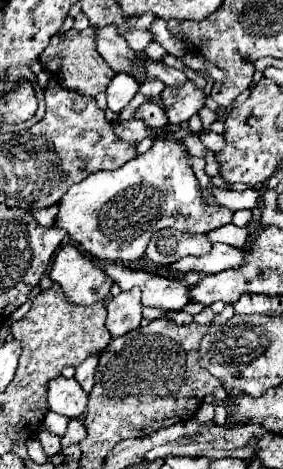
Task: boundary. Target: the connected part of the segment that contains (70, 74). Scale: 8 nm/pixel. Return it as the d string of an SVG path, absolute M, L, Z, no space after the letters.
M94 28L86 30L68 30L52 36L48 48L40 55L40 63L44 70L50 72L62 88L78 90L82 96L96 96L98 92L106 92L114 70L104 62L104 58L96 52L96 44L92 40Z

